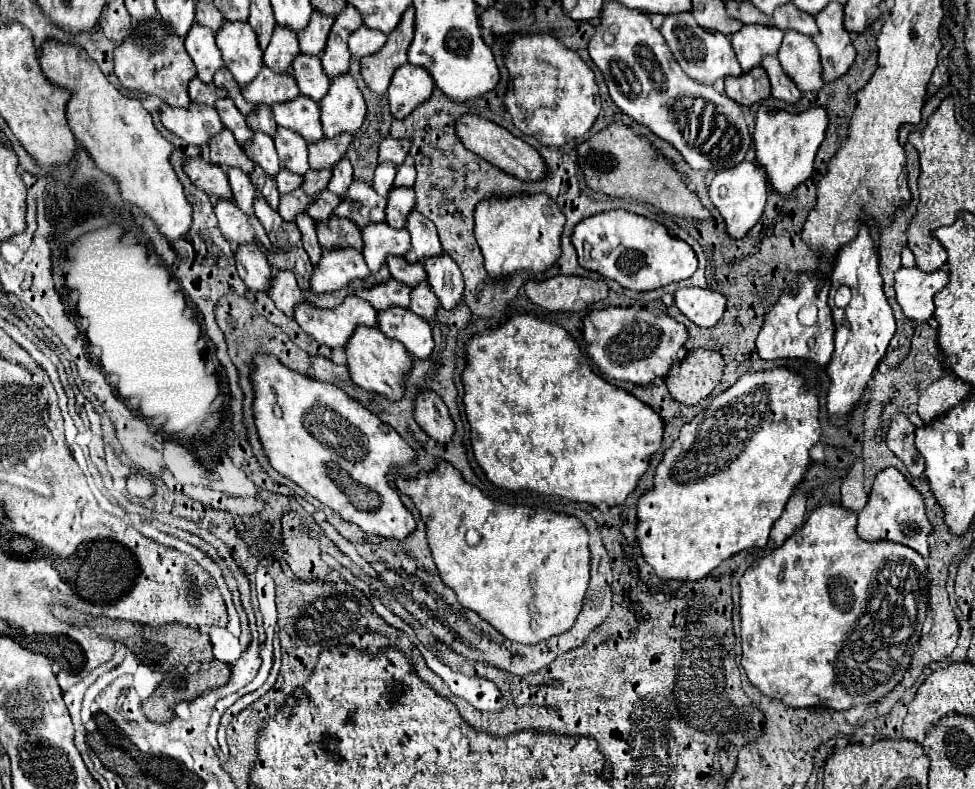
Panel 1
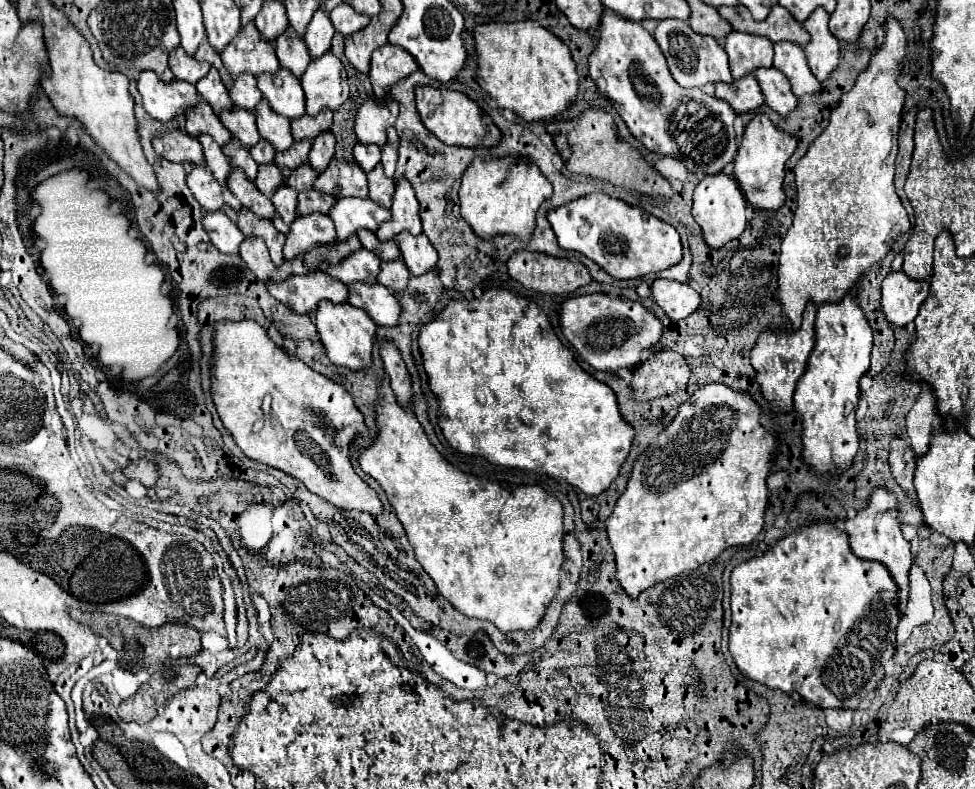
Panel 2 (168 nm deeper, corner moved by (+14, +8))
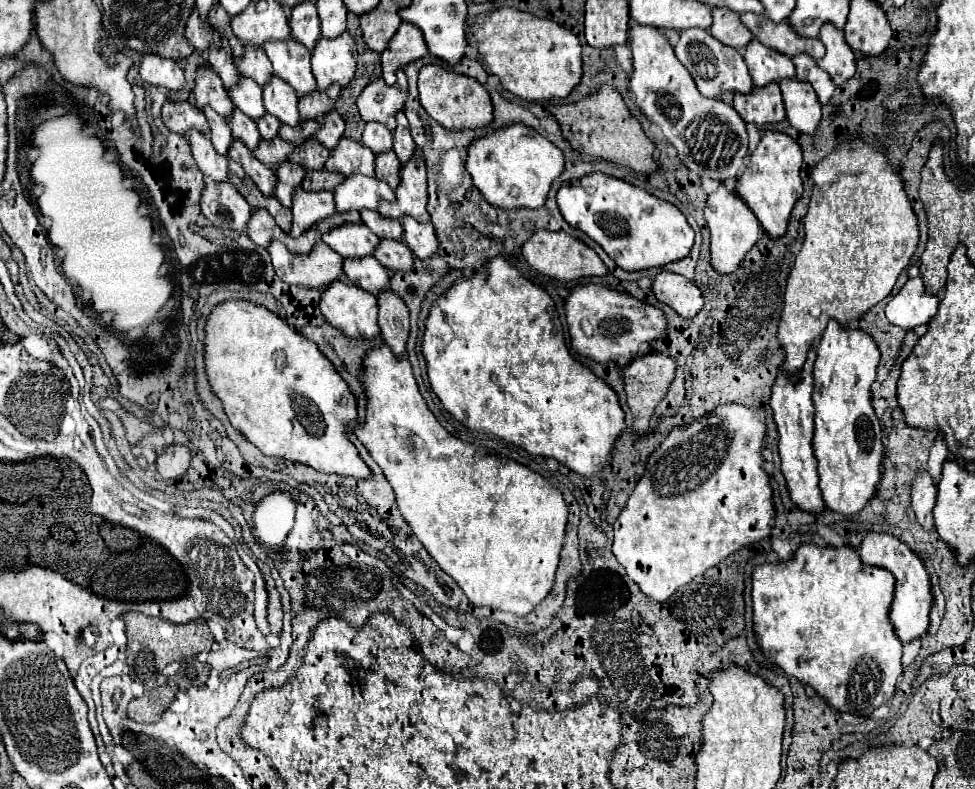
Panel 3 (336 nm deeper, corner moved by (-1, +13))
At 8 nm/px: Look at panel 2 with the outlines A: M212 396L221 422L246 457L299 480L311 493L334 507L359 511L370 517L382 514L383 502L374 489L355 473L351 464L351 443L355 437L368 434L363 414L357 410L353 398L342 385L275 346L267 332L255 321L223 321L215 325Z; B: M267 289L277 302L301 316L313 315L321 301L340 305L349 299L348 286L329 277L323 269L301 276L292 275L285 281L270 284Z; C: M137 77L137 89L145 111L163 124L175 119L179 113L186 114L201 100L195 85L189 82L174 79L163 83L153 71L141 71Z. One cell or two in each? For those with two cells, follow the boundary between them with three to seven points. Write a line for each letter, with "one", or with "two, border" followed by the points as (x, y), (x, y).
A: one
B: one
C: one

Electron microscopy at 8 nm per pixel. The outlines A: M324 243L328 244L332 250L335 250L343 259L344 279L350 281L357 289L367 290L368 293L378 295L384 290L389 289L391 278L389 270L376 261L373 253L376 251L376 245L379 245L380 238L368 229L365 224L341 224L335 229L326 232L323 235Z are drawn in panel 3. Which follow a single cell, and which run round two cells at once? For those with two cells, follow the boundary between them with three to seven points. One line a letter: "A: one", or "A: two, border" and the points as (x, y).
A: two, border (372, 255), (362, 256), (357, 259), (343, 259)

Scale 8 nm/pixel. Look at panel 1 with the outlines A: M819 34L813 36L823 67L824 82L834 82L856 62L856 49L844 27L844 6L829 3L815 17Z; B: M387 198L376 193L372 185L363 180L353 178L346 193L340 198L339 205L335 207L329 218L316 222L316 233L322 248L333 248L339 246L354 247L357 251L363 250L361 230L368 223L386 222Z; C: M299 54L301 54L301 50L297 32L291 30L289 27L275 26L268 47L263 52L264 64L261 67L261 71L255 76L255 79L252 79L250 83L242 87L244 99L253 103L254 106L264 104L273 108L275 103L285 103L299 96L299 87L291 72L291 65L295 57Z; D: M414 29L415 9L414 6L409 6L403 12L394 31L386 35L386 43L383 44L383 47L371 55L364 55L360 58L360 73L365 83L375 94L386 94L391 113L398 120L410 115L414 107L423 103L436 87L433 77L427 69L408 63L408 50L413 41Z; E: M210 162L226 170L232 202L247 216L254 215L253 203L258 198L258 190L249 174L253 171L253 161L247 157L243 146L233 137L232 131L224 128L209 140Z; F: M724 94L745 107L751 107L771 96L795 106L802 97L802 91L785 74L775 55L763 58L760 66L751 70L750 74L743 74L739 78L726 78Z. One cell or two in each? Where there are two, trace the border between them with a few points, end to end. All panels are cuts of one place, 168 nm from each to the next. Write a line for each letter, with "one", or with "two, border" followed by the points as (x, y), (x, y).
A: one
B: two, border (333, 214), (349, 218), (360, 230)
C: two, border (263, 65), (278, 72), (290, 71)
D: two, border (407, 63), (401, 64), (392, 73), (386, 93)
E: two, border (225, 169), (228, 166), (236, 166), (248, 174)
F: two, border (759, 66), (766, 72), (772, 95)

